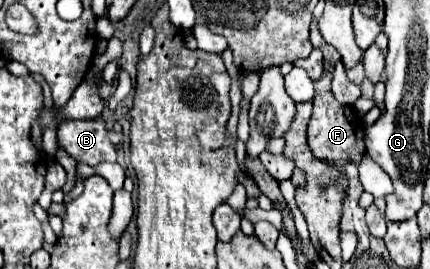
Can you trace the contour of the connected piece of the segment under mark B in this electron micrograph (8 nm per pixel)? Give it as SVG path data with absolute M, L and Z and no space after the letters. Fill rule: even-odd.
M68 120L58 126L58 144L78 162L96 166L100 162L116 162L114 144L108 138L106 120Z

